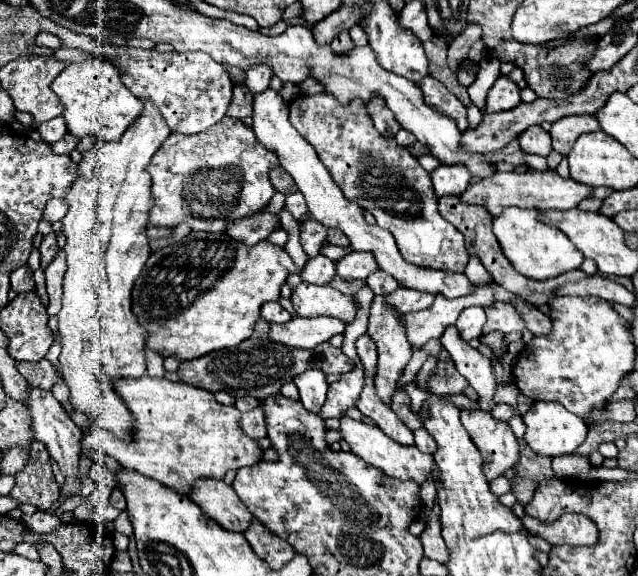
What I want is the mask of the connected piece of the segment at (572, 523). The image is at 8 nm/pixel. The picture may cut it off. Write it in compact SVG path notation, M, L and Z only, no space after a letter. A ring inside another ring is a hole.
M577 513L563 514L559 519L551 524L533 520L531 516L523 516L523 526L533 532L543 536L549 544L571 545L571 546L591 546L597 542L597 526L587 518Z

